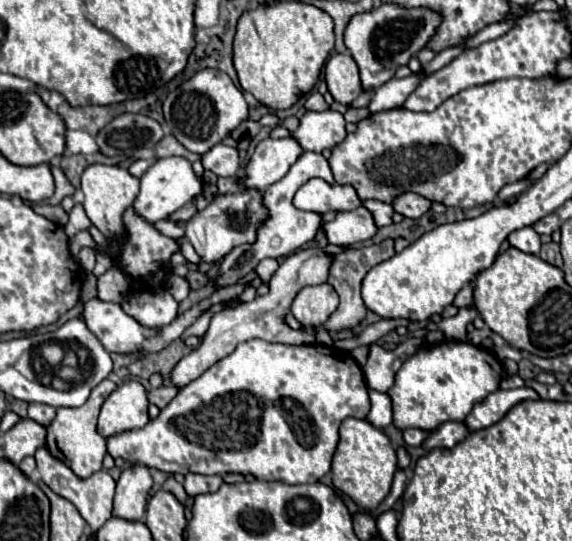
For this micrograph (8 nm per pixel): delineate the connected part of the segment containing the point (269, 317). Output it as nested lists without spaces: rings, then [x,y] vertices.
[[[316,245],[304,247],[304,249],[288,255],[280,263],[280,267],[272,275],[272,279],[268,281],[270,291],[266,295],[260,295],[250,303],[238,303],[234,307],[226,307],[212,317],[210,327],[208,327],[200,347],[194,349],[184,359],[180,359],[180,363],[174,367],[172,383],[178,385],[178,387],[188,385],[196,377],[200,377],[208,367],[212,367],[216,361],[230,355],[236,349],[238,343],[244,343],[244,341],[250,341],[250,339],[264,339],[268,343],[286,343],[286,345],[314,345],[316,337],[290,329],[288,323],[286,323],[286,315],[290,313],[290,303],[294,301],[294,297],[298,295],[298,291],[302,287],[326,283],[328,269],[330,269],[330,257],[332,255],[322,253],[320,247],[316,247]]]

